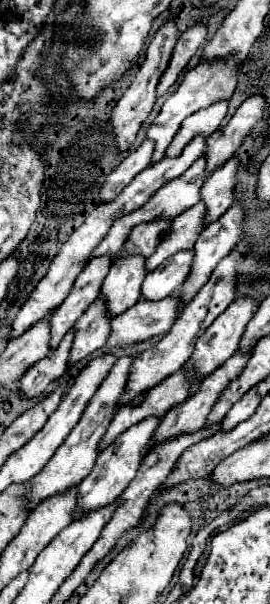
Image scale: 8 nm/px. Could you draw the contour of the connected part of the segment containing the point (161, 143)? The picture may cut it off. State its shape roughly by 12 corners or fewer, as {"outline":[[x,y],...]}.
{"outline":[[231,59],[199,63],[153,119],[151,163],[185,117],[229,101],[237,85]]}

